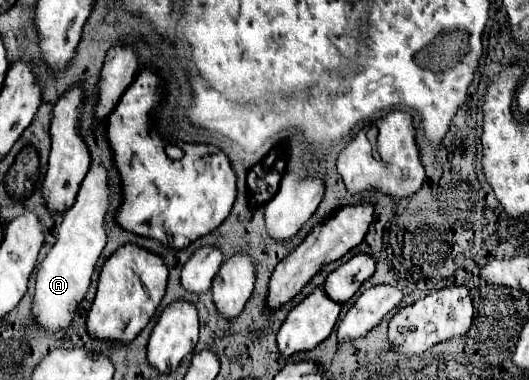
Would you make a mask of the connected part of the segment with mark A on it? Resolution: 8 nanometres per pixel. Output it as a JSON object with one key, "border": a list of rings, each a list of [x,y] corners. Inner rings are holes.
{"border":[[[92,160],[86,178],[80,184],[76,202],[72,204],[72,208],[66,210],[64,220],[58,228],[58,240],[54,248],[48,252],[48,256],[42,260],[40,270],[36,274],[36,298],[32,306],[32,316],[36,316],[38,324],[44,326],[46,332],[66,328],[78,304],[86,296],[96,260],[108,242],[104,228],[108,208],[110,208],[108,170],[98,160]]]}

